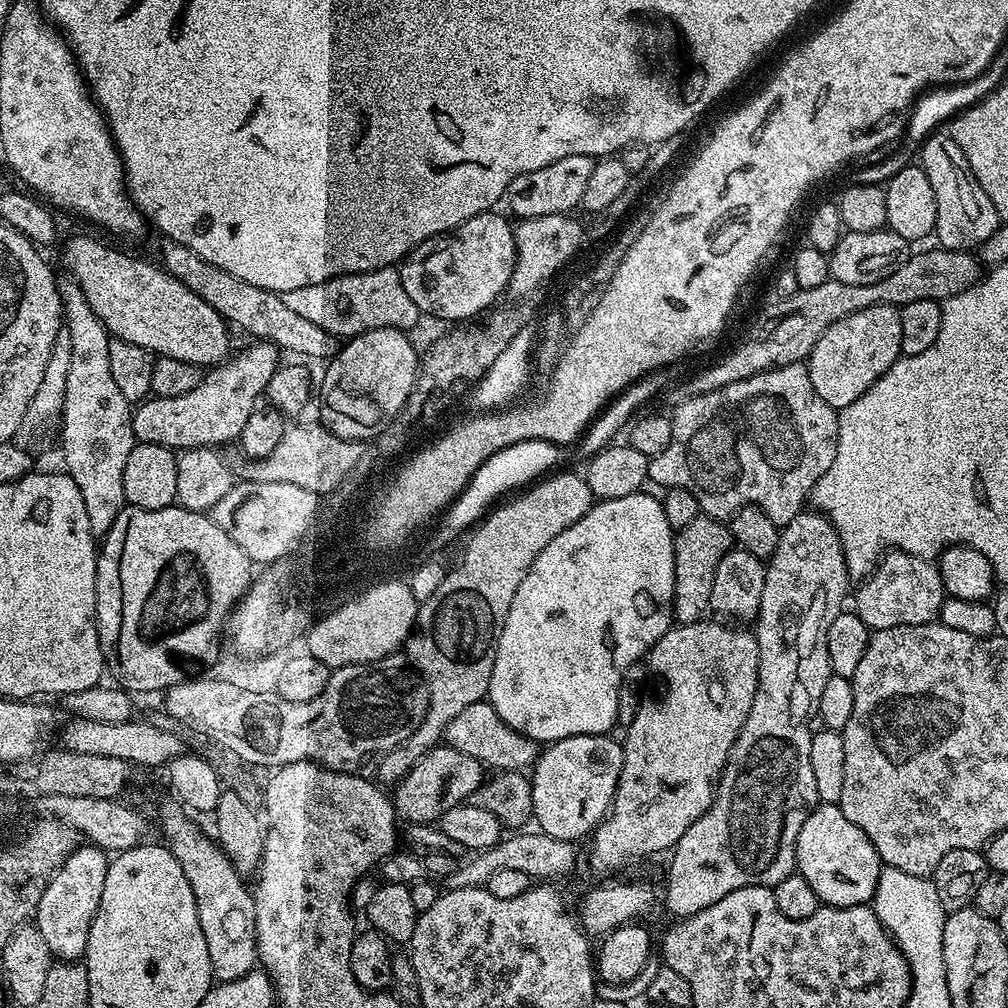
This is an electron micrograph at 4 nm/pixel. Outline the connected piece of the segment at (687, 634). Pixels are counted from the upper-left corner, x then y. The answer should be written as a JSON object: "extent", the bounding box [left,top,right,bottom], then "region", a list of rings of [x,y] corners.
{"extent":[590,618,760,872],"region":[[[705,618],[693,624],[681,624],[669,628],[668,632],[662,634],[662,638],[658,638],[655,646],[648,651],[646,664],[650,669],[650,687],[634,714],[634,722],[630,722],[626,726],[625,732],[628,733],[622,736],[624,761],[622,762],[620,777],[616,783],[616,793],[612,799],[612,806],[608,810],[608,815],[596,825],[590,836],[590,841],[592,840],[592,864],[598,871],[612,872],[615,868],[630,863],[631,860],[640,860],[643,856],[654,855],[655,852],[666,851],[665,853],[667,853],[669,850],[675,849],[677,842],[682,838],[682,834],[686,834],[690,825],[698,822],[698,818],[702,818],[702,814],[706,814],[706,810],[712,805],[712,797],[716,795],[716,783],[720,780],[720,771],[726,766],[730,750],[746,722],[746,714],[750,714],[750,706],[754,702],[754,694],[758,688],[758,662],[760,661],[758,642],[756,641],[755,631],[748,629],[747,632],[744,628],[747,627],[737,626],[732,622],[721,622],[716,618]]]}

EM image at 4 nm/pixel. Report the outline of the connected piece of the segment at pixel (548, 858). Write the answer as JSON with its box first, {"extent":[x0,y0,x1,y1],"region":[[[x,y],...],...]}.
{"extent":[442,830,577,890],"region":[[[520,830],[515,834],[505,835],[499,843],[484,852],[477,852],[471,858],[465,859],[454,874],[443,877],[442,884],[447,890],[462,890],[463,888],[479,888],[487,885],[490,874],[498,870],[522,870],[536,882],[556,882],[559,876],[572,872],[576,868],[577,845],[570,840],[550,838],[550,834],[539,830]]]}

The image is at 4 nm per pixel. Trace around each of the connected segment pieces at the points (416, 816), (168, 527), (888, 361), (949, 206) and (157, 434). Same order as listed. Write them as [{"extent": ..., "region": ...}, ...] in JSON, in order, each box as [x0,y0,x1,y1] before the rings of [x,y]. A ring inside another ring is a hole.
[{"extent":[394,746,486,824],"region":[[[437,746],[418,758],[414,770],[410,770],[394,785],[396,814],[401,821],[411,824],[432,824],[439,821],[446,810],[455,804],[465,803],[474,790],[486,779],[485,765],[479,764],[470,754],[462,754],[447,746]]]},{"extent":[96,506,254,694],"region":[[[126,506],[118,514],[118,518],[114,518],[114,526],[110,526],[110,530],[99,541],[96,558],[96,629],[100,635],[100,648],[104,651],[107,671],[111,675],[113,672],[120,679],[117,680],[119,687],[137,694],[136,692],[163,693],[173,685],[181,684],[189,674],[199,673],[196,672],[199,668],[207,669],[221,656],[220,635],[224,632],[224,623],[229,623],[238,601],[243,599],[244,593],[251,586],[253,577],[254,562],[246,554],[246,550],[242,550],[242,546],[238,546],[238,542],[234,542],[234,538],[230,538],[230,534],[226,534],[226,530],[215,523],[211,515],[191,512],[179,506],[162,510],[142,510]]]},{"extent":[806,304,901,410],"region":[[[875,304],[866,310],[858,310],[856,314],[850,314],[846,318],[834,322],[834,326],[830,326],[830,330],[826,330],[826,334],[822,334],[822,338],[818,338],[818,342],[814,342],[814,350],[806,361],[814,391],[820,395],[822,402],[826,402],[831,408],[839,410],[850,406],[850,402],[856,402],[858,398],[862,398],[866,394],[866,390],[870,390],[870,386],[874,386],[874,382],[882,374],[886,374],[888,367],[900,359],[901,342],[900,314],[890,304]]]},{"extent":[918,134,1001,252],"region":[[[947,134],[929,136],[919,152],[918,163],[924,169],[926,178],[930,178],[930,186],[934,190],[935,243],[941,248],[959,252],[972,252],[979,249],[980,244],[986,242],[990,234],[994,234],[1001,221],[990,198],[986,198],[986,190],[978,186],[978,178],[974,178],[974,170],[970,170],[970,162],[966,162],[966,154],[958,150],[958,142],[954,142]]]},{"extent":[132,342,282,450],"region":[[[252,342],[249,348],[229,355],[223,364],[209,367],[187,394],[178,398],[151,398],[137,403],[132,413],[132,429],[141,444],[161,444],[173,450],[186,448],[207,448],[221,446],[230,440],[239,441],[242,426],[250,419],[250,414],[261,403],[268,391],[270,378],[282,360],[278,358],[275,345],[265,342]]]}]

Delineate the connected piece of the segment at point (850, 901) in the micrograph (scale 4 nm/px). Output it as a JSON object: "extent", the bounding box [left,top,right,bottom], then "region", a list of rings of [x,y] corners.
{"extent":[796,804,881,908],"region":[[[817,804],[816,809],[802,822],[802,830],[798,830],[798,842],[796,843],[796,872],[810,887],[814,894],[818,894],[821,905],[829,908],[849,908],[859,904],[868,904],[875,897],[876,887],[881,870],[880,855],[874,850],[870,838],[846,814],[842,814],[839,804]]]}

